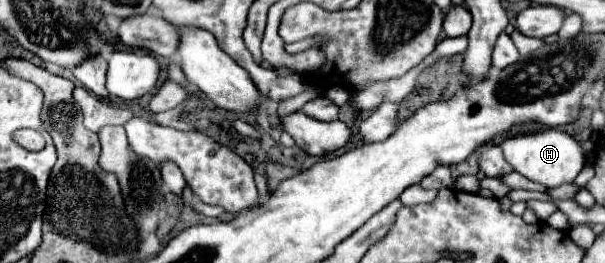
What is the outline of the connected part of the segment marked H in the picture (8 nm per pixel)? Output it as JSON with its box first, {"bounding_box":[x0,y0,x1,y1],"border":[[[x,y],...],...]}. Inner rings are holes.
{"bounding_box":[500,128,584,188],"border":[[[544,128],[530,134],[508,136],[500,142],[500,148],[504,152],[504,158],[516,172],[534,182],[544,184],[546,188],[556,188],[566,182],[572,182],[584,168],[584,156],[578,142],[570,134],[556,128]]]}

